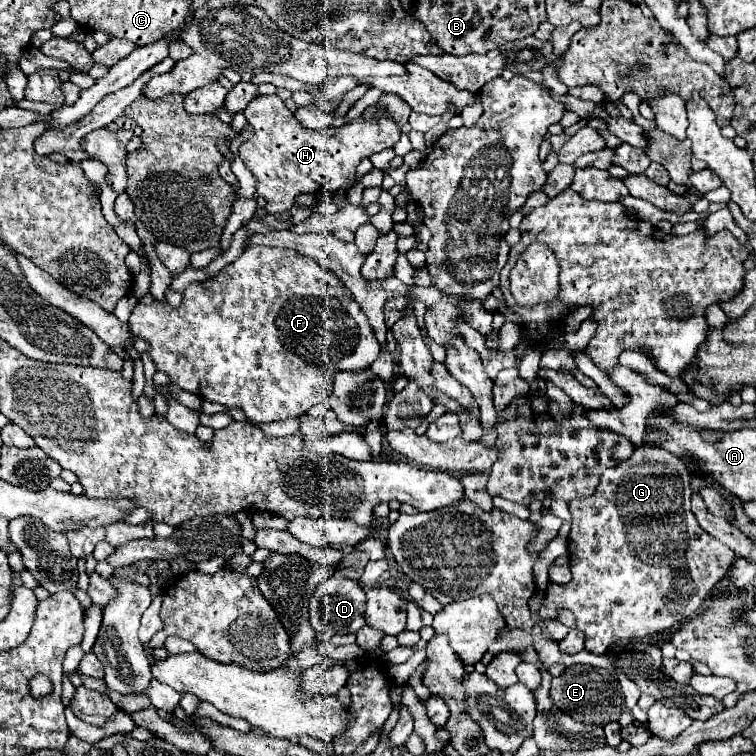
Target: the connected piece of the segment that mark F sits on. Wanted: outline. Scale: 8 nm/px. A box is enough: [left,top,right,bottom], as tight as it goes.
[129,245,379,423]

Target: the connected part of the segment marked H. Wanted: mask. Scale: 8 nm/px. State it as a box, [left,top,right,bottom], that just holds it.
[239,95,401,215]

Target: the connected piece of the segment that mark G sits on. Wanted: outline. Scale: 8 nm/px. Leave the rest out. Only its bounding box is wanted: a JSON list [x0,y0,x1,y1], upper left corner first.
[539,443,735,655]

